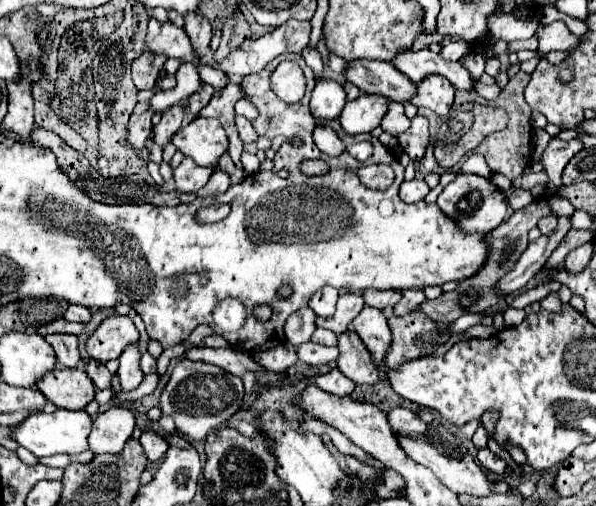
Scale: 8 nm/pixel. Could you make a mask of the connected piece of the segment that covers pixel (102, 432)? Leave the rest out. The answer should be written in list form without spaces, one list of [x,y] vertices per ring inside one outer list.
[[[110,407],[94,419],[88,449],[94,455],[118,453],[134,431],[134,413],[128,407]]]

